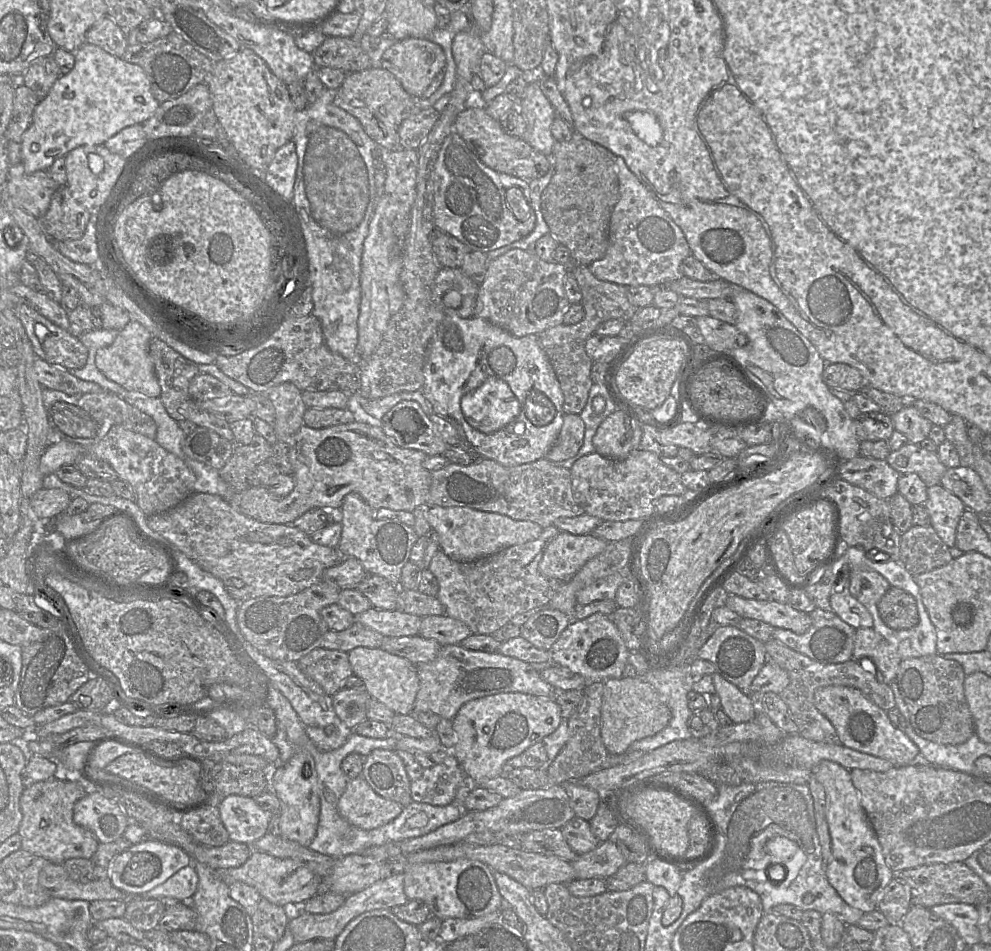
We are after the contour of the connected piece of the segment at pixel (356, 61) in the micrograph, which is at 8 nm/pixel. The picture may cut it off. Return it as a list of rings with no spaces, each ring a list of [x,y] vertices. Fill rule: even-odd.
[[[327,37],[311,54],[317,68],[337,68],[350,73],[371,67],[370,57],[363,51],[360,42],[351,37]]]

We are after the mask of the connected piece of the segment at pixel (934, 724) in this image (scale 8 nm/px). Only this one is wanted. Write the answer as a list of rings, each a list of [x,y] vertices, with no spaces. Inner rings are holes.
[[[941,655],[907,658],[901,661],[896,683],[909,709],[909,724],[916,734],[942,745],[960,745],[974,733],[974,720],[965,693],[966,674],[962,666]]]

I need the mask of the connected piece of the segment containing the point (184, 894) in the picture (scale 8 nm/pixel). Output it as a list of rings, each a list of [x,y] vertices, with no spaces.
[[[190,865],[182,868],[163,884],[153,888],[142,897],[189,903],[197,889],[198,883],[198,875],[193,866]]]

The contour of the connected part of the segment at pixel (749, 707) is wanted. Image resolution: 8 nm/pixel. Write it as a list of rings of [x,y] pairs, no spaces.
[[[717,672],[712,676],[712,680],[720,697],[721,708],[734,724],[754,720],[757,714],[757,706],[750,697]]]

